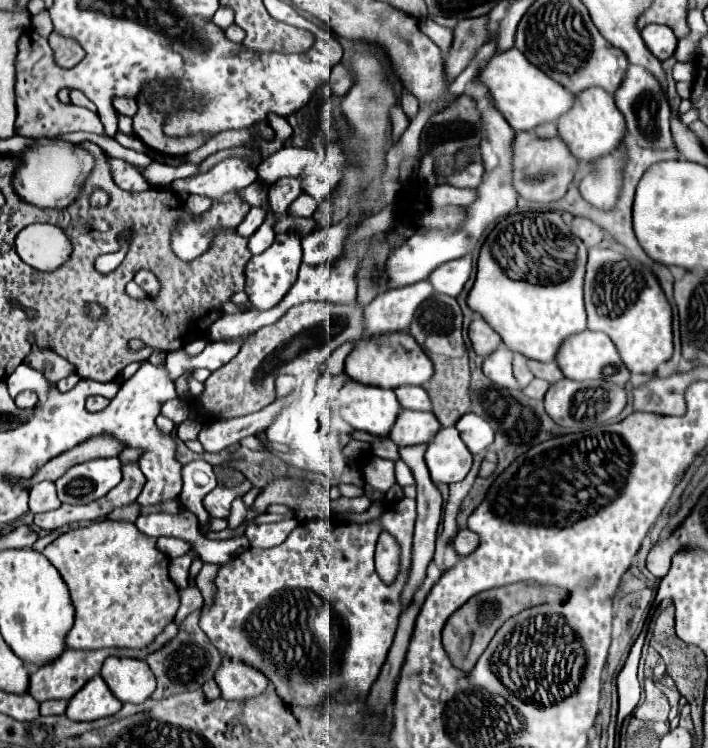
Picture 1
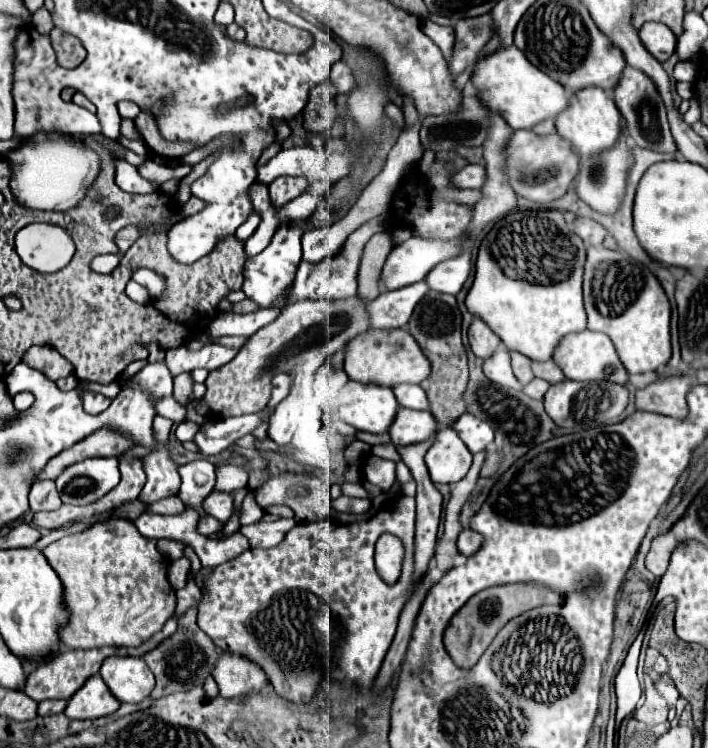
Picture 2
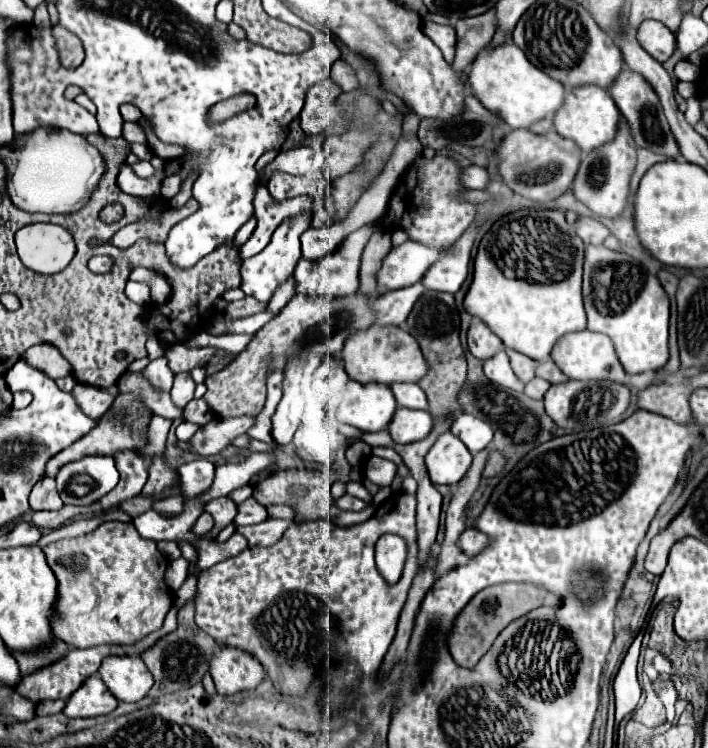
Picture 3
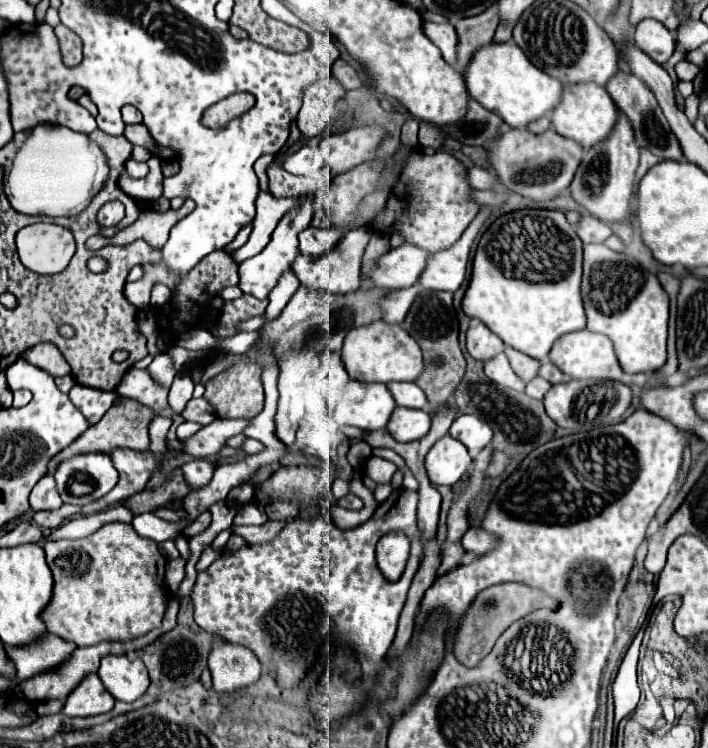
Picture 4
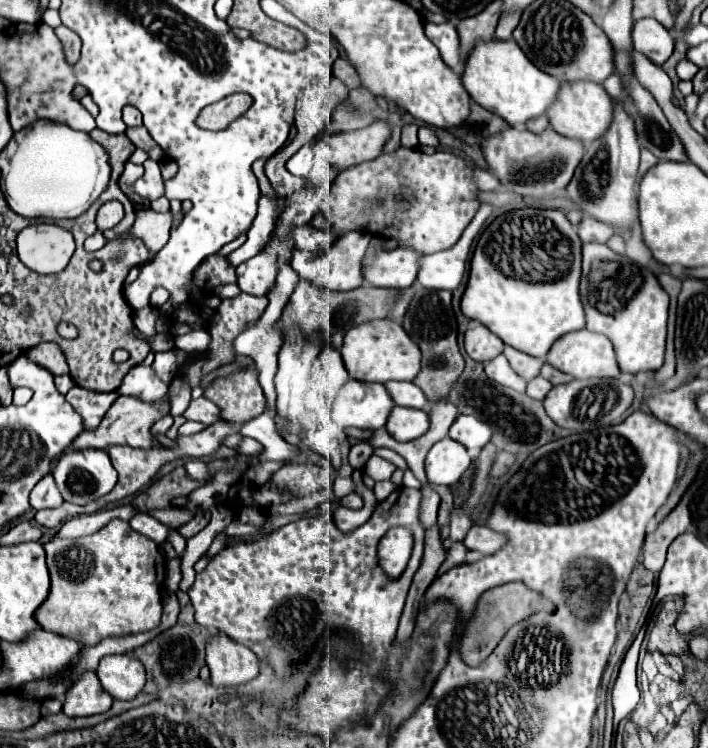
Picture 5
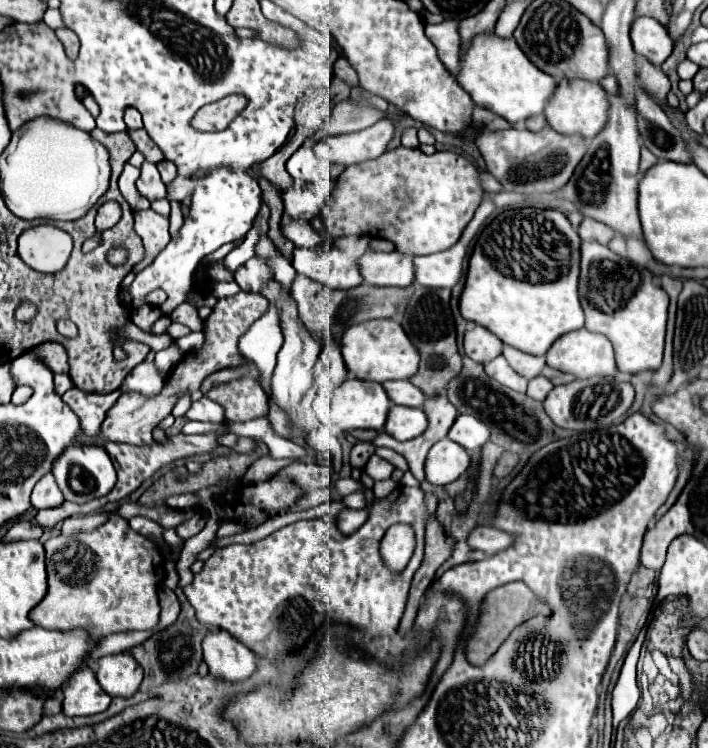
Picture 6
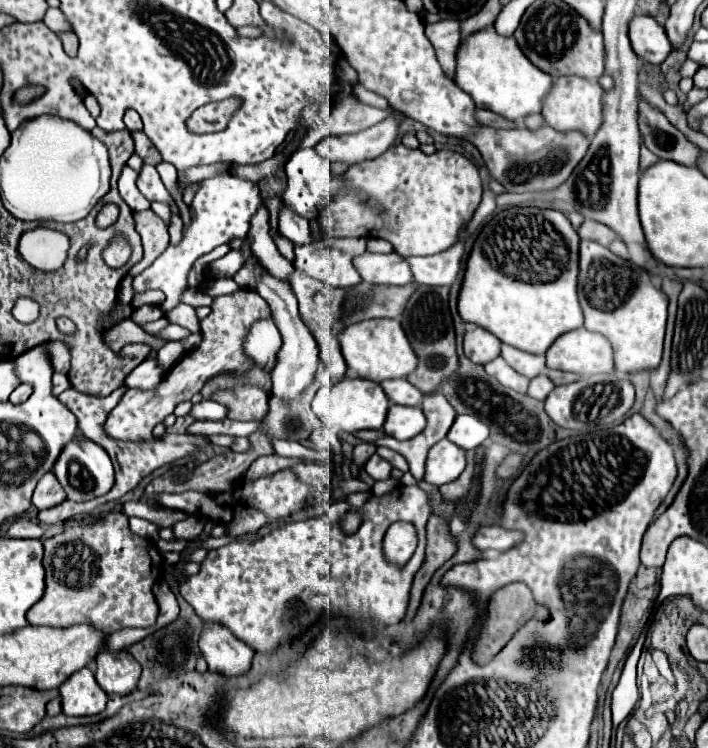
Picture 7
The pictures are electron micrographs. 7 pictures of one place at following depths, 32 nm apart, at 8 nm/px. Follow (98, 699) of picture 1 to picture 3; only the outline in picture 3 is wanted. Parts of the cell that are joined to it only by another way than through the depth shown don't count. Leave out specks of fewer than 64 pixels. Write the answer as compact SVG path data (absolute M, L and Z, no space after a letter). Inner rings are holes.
M98 674L88 676L84 684L70 696L66 708L62 710L68 718L92 718L108 714L116 708L118 700L104 688L104 682Z

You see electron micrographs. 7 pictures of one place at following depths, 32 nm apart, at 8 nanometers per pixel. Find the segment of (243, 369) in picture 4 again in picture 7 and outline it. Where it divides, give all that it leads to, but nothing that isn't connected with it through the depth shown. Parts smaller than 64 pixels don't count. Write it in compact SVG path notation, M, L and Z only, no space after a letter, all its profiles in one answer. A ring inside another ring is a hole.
M250 384L236 386L234 390L224 390L214 394L214 400L228 406L228 418L232 420L264 420L268 414L268 394Z

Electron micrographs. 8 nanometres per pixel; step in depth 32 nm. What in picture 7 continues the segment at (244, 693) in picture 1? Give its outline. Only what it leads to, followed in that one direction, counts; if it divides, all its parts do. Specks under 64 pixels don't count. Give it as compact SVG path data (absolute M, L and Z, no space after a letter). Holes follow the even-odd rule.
M204 624L200 636L200 650L208 662L210 670L236 676L250 668L252 648L232 636L222 624Z

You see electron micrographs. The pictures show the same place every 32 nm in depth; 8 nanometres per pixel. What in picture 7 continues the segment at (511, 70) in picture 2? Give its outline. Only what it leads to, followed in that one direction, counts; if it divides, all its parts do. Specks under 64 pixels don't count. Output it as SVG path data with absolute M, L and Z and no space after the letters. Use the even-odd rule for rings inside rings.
M488 28L488 32L476 32L476 36L462 40L454 82L474 98L478 108L490 108L512 122L522 122L524 116L540 112L542 98L552 86L552 78L546 72L540 72L522 54L516 40L512 36L500 36L494 28Z

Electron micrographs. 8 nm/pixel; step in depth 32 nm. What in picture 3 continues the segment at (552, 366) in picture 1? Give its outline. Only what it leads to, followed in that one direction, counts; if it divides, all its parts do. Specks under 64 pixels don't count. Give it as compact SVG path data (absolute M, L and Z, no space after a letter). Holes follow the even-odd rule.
M552 360L538 364L538 368L536 368L536 376L548 380L550 384L560 384L560 382L564 382L564 380L570 380L568 376L564 376L564 374L560 372L560 368L558 368Z

